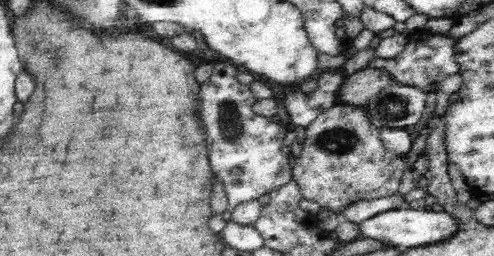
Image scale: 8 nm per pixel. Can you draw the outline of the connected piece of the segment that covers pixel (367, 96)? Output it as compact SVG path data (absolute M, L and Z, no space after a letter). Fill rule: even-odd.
M364 68L352 75L347 75L337 97L343 104L363 107L378 92L381 92L390 81L386 71Z

